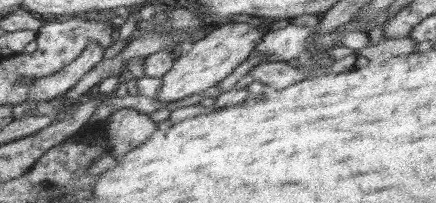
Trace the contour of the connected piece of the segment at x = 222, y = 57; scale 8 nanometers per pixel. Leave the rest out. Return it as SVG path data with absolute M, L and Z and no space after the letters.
M226 21L216 25L209 34L201 36L199 40L191 43L191 49L173 59L171 68L161 76L161 85L155 94L155 102L159 104L169 104L185 97L217 85L247 56L253 52L255 45L259 43L261 33L257 26L245 22Z

